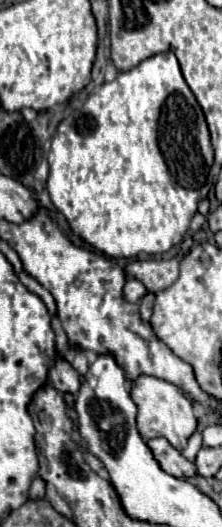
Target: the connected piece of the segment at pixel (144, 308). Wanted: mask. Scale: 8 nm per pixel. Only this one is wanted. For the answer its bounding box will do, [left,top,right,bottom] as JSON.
[139,293,155,322]

